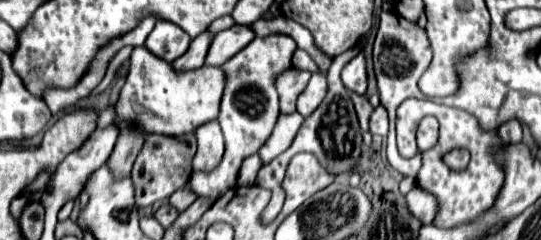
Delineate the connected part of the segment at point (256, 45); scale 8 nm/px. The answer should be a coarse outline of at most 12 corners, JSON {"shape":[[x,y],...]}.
{"shape":[[255,37],[223,65],[225,155],[191,175],[199,197],[235,187],[279,117],[275,79],[297,43]]}

